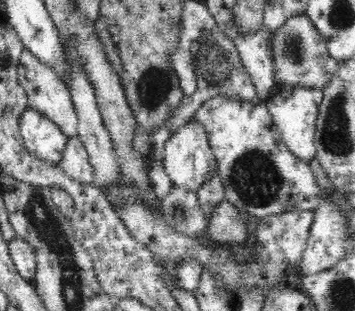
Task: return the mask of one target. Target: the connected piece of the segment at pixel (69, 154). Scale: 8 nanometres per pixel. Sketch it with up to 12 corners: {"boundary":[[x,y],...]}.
{"boundary":[[78,136],[69,138],[59,165],[71,179],[93,184],[94,167]]}

